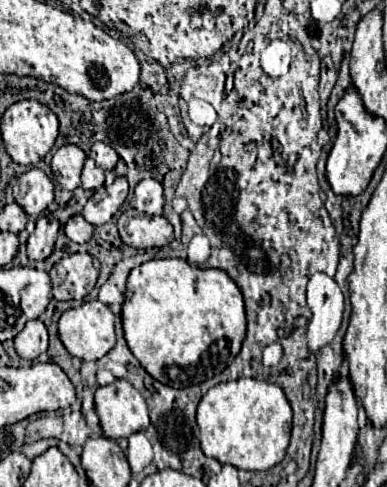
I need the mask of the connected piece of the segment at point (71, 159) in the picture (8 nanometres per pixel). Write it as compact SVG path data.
M63 145L55 151L53 161L51 161L51 169L53 175L57 179L57 183L63 189L77 189L81 185L81 169L83 169L83 161L85 161L85 153L77 147L77 145Z

